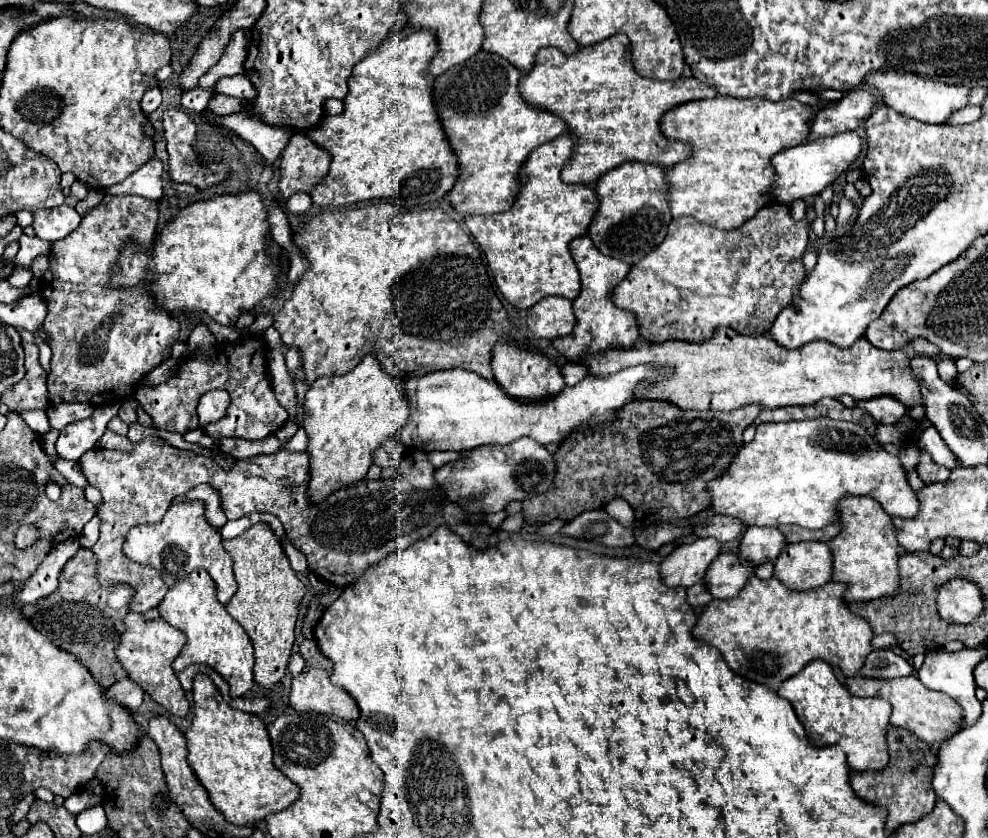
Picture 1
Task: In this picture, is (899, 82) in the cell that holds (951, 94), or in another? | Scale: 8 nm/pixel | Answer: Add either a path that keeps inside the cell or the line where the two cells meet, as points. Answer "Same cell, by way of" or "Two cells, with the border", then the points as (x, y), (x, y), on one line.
Same cell, by way of (950, 95)

